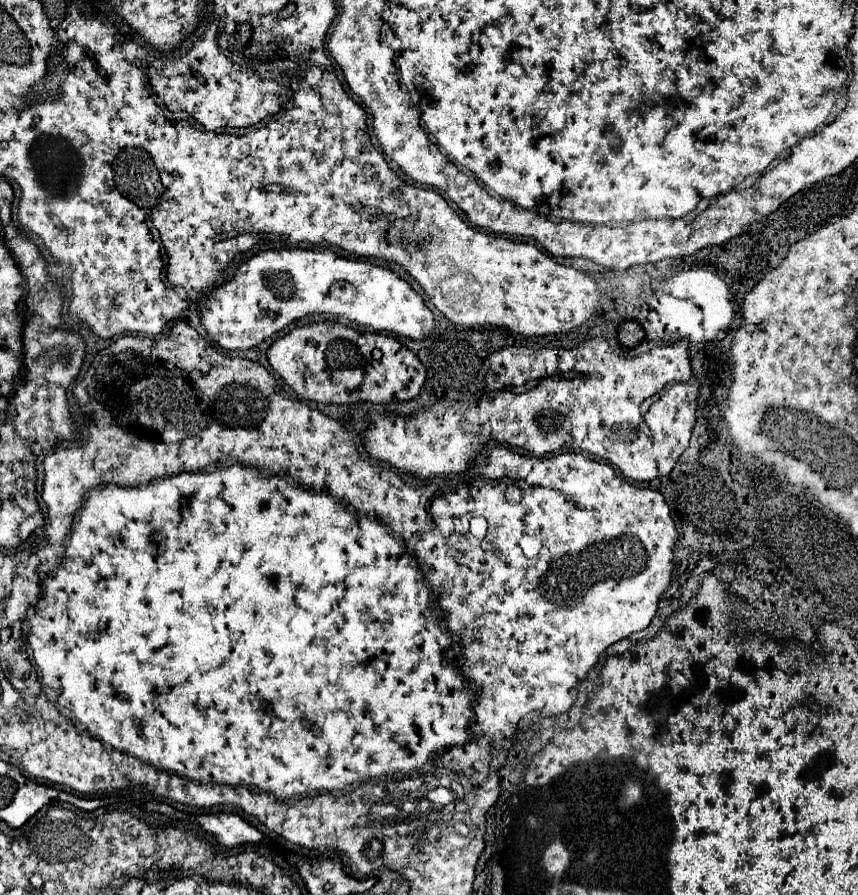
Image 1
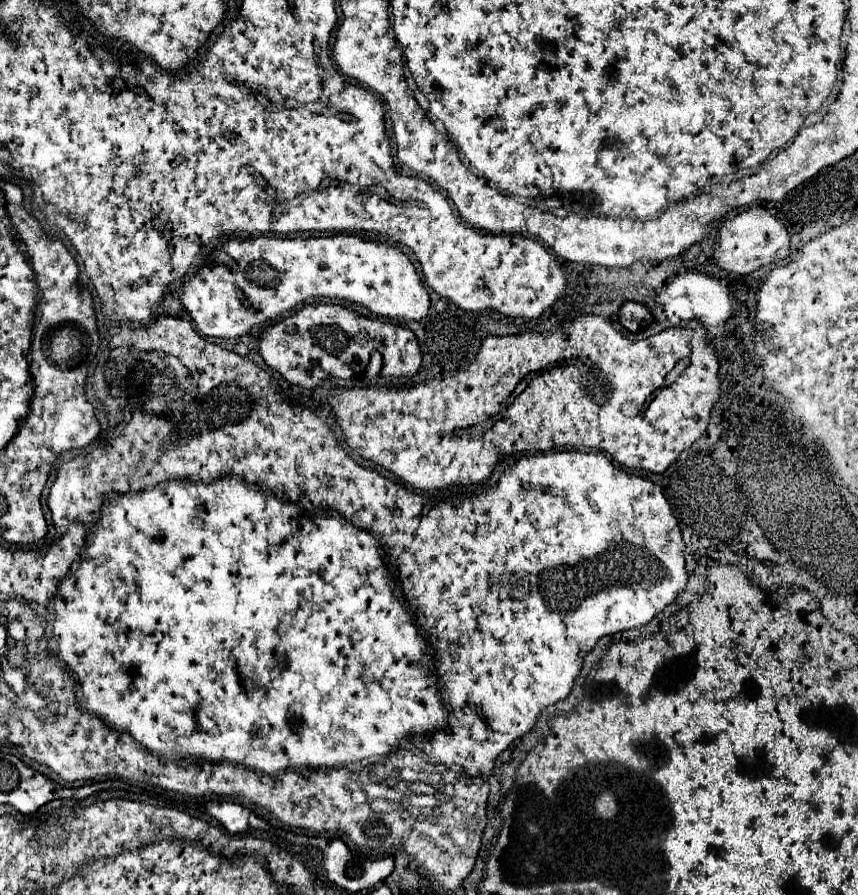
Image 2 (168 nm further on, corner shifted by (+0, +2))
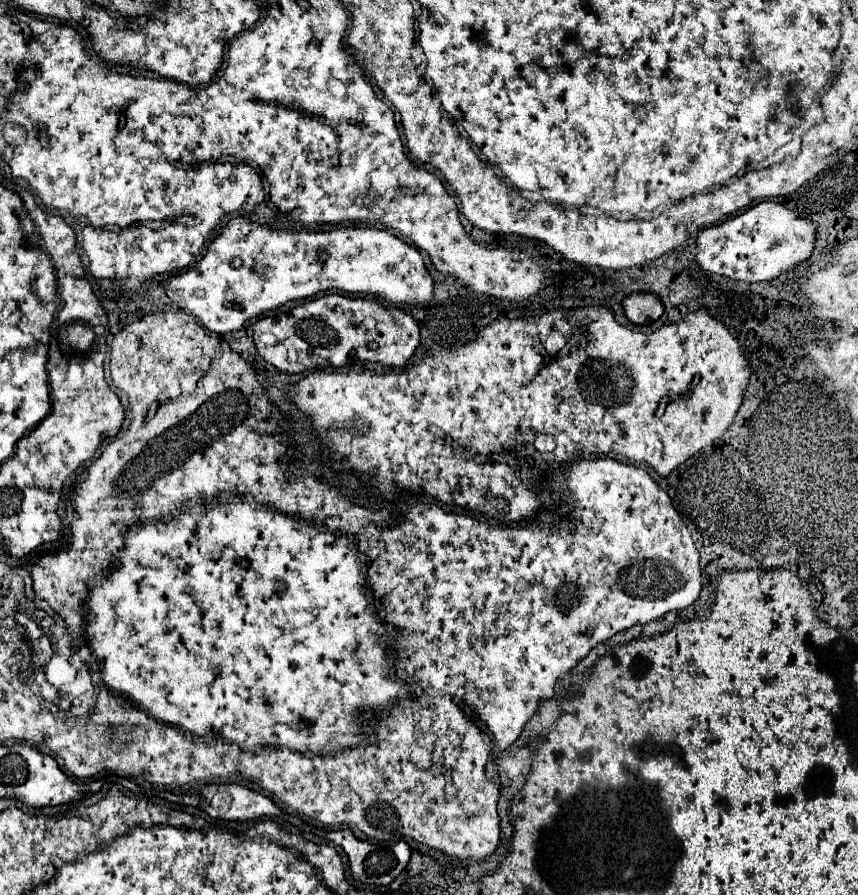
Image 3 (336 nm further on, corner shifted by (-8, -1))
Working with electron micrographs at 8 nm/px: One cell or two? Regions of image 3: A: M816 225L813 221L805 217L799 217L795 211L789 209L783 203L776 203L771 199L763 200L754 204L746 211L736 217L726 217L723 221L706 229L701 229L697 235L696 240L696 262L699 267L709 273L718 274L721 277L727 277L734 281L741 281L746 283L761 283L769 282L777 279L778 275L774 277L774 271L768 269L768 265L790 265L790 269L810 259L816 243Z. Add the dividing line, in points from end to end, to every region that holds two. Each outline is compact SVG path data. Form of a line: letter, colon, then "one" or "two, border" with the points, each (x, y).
A: one

